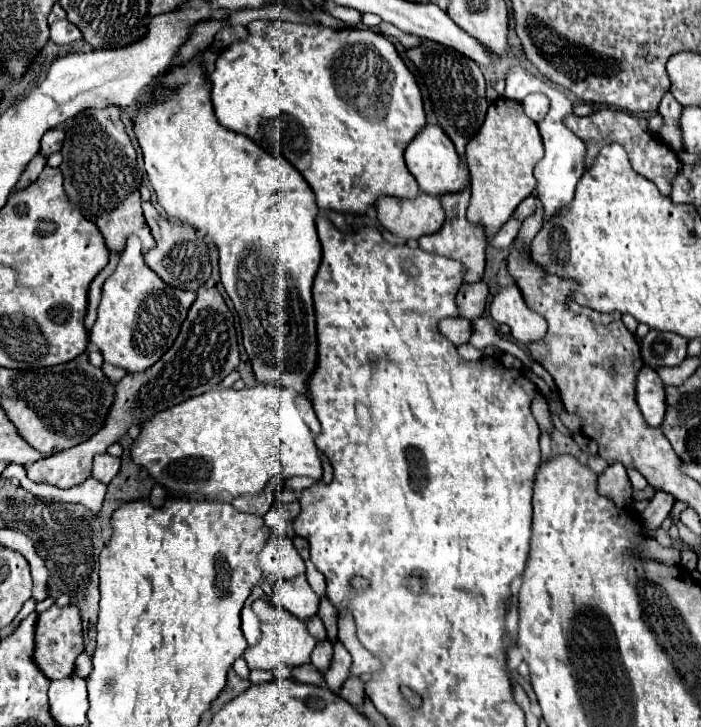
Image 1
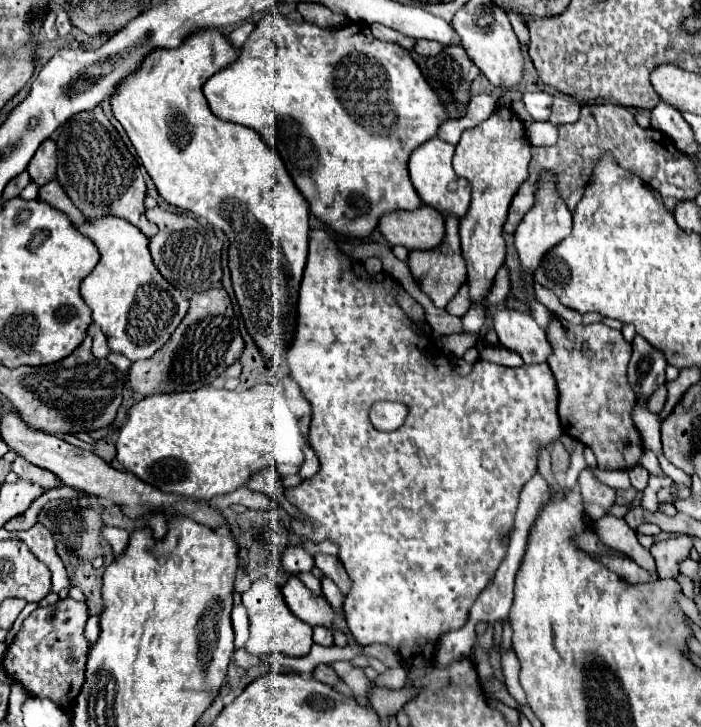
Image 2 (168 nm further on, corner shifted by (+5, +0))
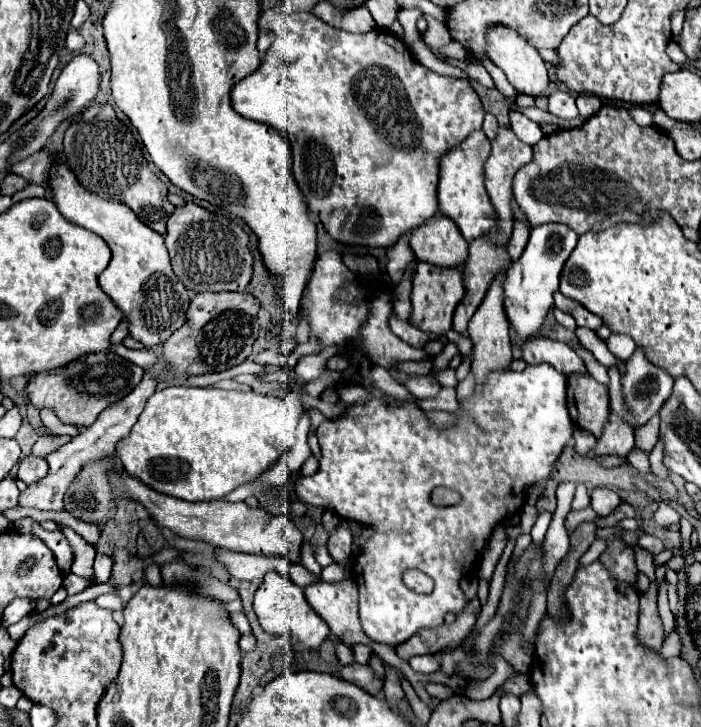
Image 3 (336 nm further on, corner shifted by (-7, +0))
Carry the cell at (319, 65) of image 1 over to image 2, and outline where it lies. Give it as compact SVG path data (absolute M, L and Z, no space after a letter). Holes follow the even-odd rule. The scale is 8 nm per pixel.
M282 13L267 14L264 19L260 19L256 23L254 31L248 37L248 43L240 49L238 59L234 63L230 63L228 67L220 69L216 75L212 75L204 83L202 91L204 91L204 97L206 97L210 109L216 117L220 117L222 121L230 121L230 123L238 123L238 125L254 129L264 139L264 143L270 145L276 151L276 155L280 155L280 159L284 161L284 165L286 165L290 177L294 179L296 187L302 191L302 195L310 203L310 213L316 215L320 221L328 223L336 233L350 235L350 237L368 237L374 231L374 227L378 225L378 219L384 213L398 211L398 209L412 211L422 203L418 193L414 191L414 187L410 183L408 157L420 143L424 143L424 141L428 141L436 135L440 123L446 119L446 109L442 107L440 97L432 91L432 87L422 77L418 65L410 57L410 51L402 49L396 43L378 41L376 37L372 37L368 25L350 23L342 29L322 29L314 23L288 21Z

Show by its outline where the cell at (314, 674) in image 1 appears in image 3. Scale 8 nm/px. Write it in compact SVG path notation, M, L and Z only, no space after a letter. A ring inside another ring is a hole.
M352 663L348 667L342 667L342 679L362 687L364 691L372 693L372 695L378 695L384 687L384 681L382 677L378 677L370 665L360 665L360 663Z

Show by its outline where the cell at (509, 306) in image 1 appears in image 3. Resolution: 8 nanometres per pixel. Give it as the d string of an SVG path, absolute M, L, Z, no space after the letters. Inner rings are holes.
M546 337L526 339L522 351L524 351L524 361L528 365L550 363L556 371L560 371L566 377L588 375L584 359L570 345L560 343L556 339L546 339Z

